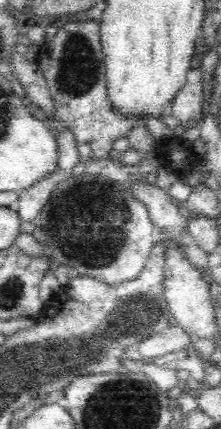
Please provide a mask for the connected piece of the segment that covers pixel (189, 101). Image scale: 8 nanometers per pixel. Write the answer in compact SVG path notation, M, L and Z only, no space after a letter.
M192 69L188 73L185 87L173 100L170 113L181 126L196 125L203 118L204 102L202 73L199 69Z

